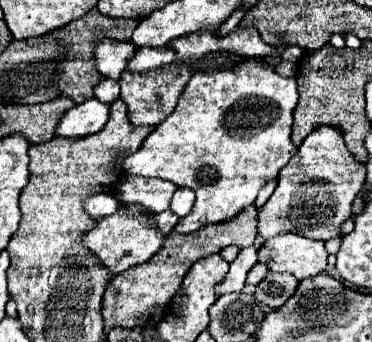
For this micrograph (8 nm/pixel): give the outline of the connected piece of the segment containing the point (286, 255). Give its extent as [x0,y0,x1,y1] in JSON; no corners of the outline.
[257,232,329,280]

